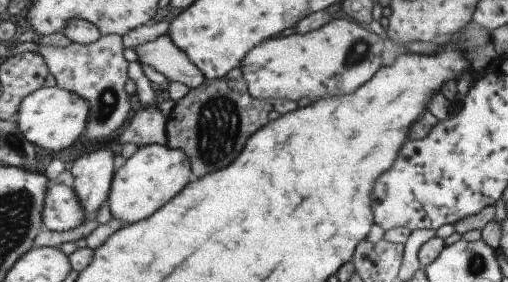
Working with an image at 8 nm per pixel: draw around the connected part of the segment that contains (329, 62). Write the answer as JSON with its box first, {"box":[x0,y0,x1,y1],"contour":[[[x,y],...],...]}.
{"box":[240,18,383,100],"contour":[[[334,18],[324,28],[306,34],[285,33],[255,46],[240,69],[254,98],[320,100],[350,94],[382,66],[383,37],[368,32],[352,19]]]}

